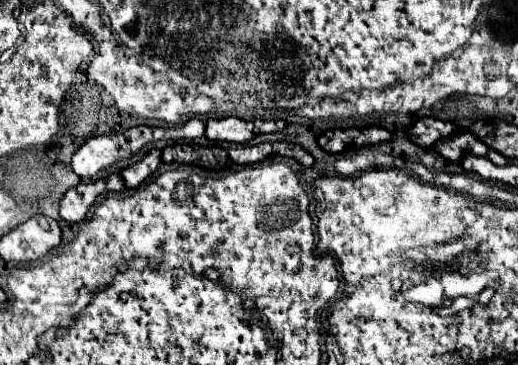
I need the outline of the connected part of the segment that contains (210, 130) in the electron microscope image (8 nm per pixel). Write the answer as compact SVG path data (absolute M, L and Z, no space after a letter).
M210 118L206 122L206 138L210 140L226 140L226 142L238 142L244 144L248 140L252 140L252 136L256 134L254 122L244 122L240 118Z

